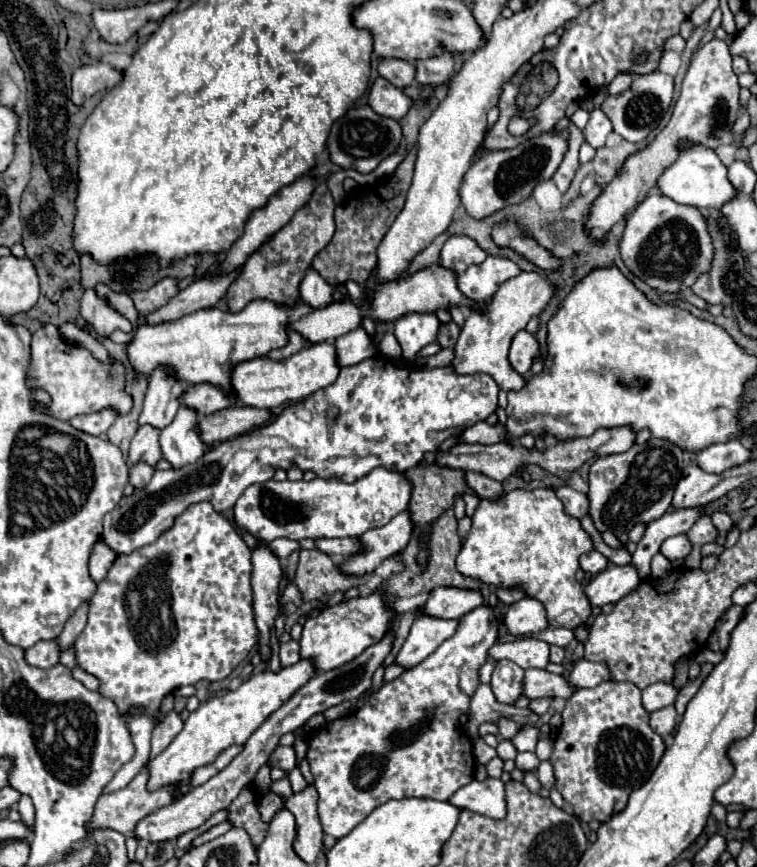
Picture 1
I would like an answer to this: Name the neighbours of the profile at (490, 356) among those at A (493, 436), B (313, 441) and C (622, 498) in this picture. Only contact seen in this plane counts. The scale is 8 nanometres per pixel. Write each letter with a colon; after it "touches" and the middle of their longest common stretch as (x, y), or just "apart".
A: apart
B: touches (476, 374)
C: apart

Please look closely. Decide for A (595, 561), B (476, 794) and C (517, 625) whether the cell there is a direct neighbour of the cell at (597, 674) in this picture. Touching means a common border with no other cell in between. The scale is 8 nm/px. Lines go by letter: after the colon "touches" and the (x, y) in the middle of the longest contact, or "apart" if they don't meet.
A: apart
B: apart
C: apart

